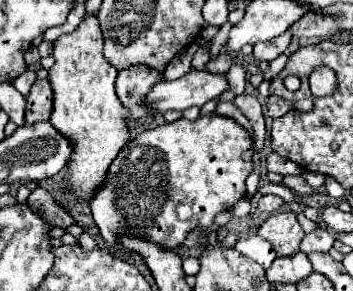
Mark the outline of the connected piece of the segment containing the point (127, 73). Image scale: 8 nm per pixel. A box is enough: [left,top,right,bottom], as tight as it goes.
[116,64,162,126]

